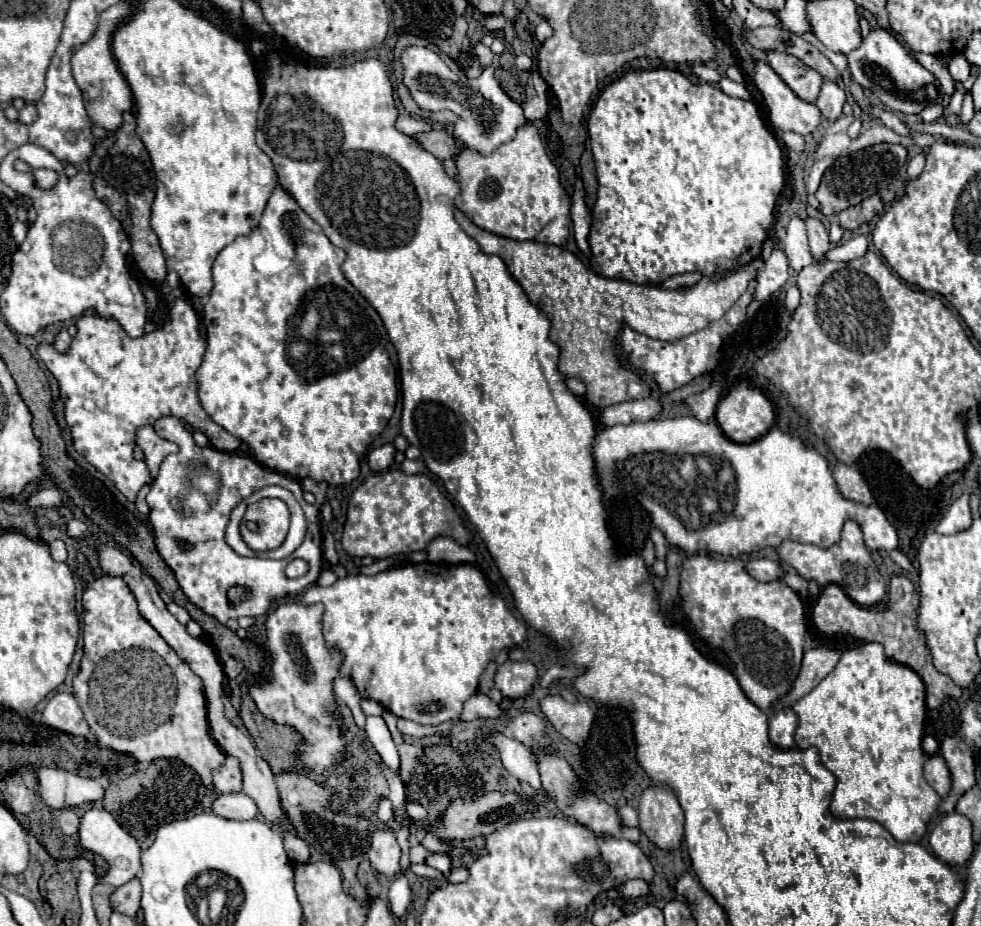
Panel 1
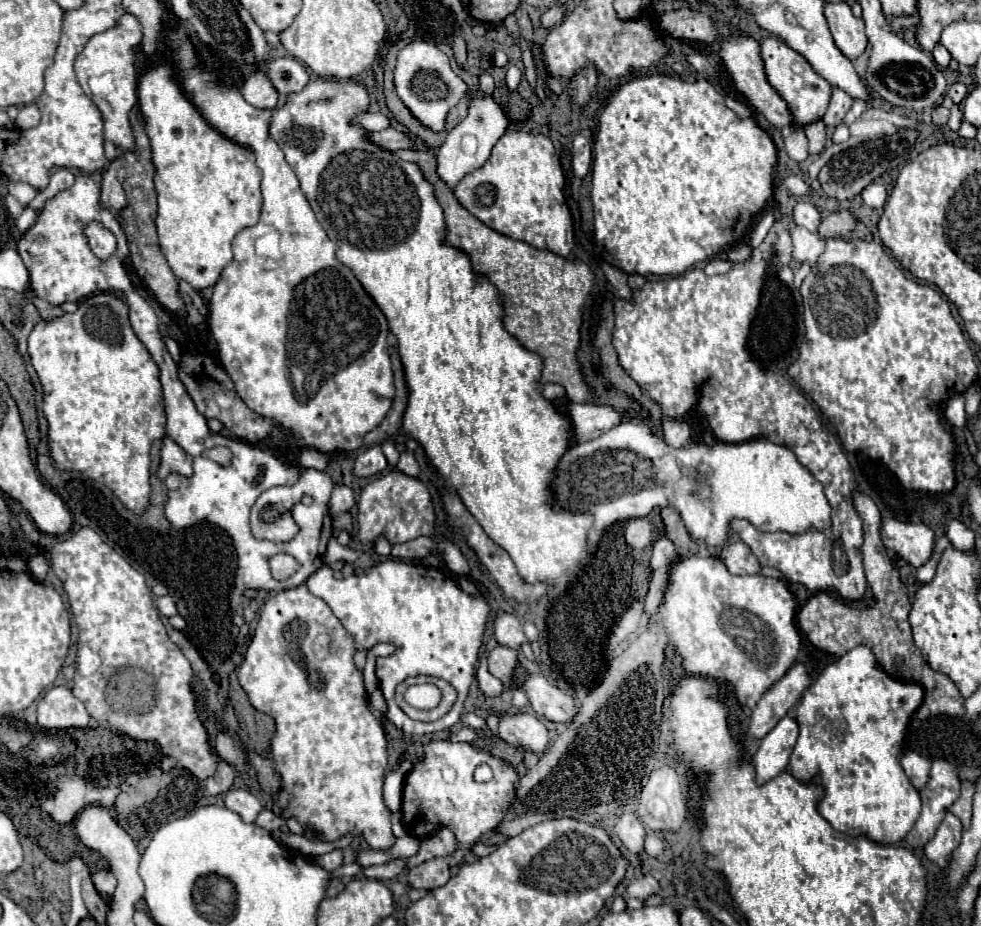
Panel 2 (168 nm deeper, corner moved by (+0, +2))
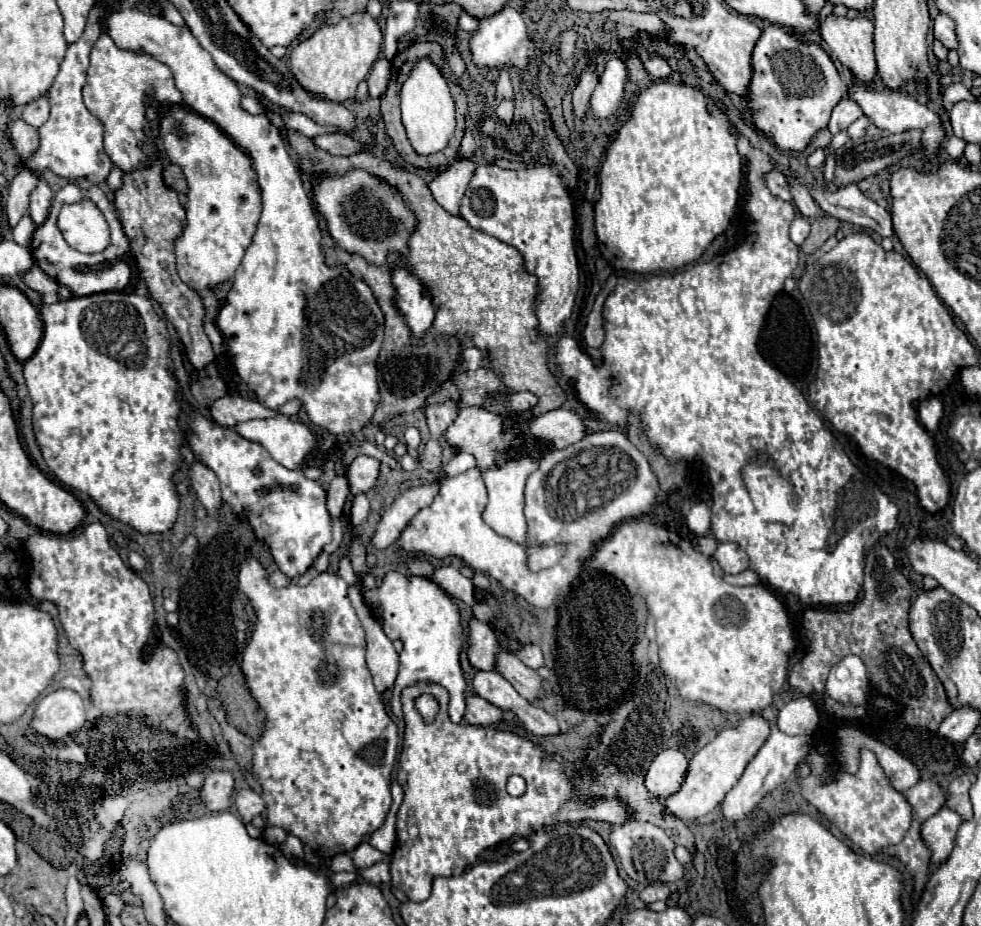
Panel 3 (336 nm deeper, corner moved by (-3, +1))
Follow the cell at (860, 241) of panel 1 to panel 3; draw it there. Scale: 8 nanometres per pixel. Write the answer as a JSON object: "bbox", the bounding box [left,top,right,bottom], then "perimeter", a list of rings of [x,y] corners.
{"bbox":[789,214,809,246],"perimeter":[[[797,214],[797,216],[795,216],[795,220],[791,222],[789,236],[791,236],[791,240],[793,240],[797,246],[801,246],[801,242],[809,236],[809,220],[807,220],[807,218],[803,218],[801,214]]]}

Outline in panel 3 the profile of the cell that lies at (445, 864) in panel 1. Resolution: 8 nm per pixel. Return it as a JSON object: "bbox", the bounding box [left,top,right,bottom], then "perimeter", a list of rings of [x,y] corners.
{"bbox":[351,842,385,870],"perimeter":[[[363,842],[363,844],[359,844],[359,846],[351,852],[351,858],[353,858],[355,868],[357,868],[357,870],[361,870],[361,868],[369,868],[371,864],[375,864],[375,862],[383,860],[383,858],[385,858],[385,854],[383,854],[383,852],[379,852],[379,850],[375,850],[371,844]]]}

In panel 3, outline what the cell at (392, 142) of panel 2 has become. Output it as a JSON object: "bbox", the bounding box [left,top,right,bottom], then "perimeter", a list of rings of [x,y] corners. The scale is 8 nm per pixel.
{"bbox":[311,134,361,156],"perimeter":[[[321,134],[311,138],[313,144],[333,156],[351,156],[361,150],[361,144],[353,138],[345,138],[341,134]]]}

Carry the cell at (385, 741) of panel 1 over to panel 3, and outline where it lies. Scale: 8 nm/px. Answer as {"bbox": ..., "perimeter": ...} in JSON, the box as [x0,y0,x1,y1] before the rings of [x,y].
{"bbox":[369,782,403,854],"perimeter":[[[393,782],[393,804],[387,812],[387,818],[383,822],[383,826],[379,830],[375,830],[371,836],[369,836],[369,844],[383,852],[383,854],[391,854],[393,852],[393,846],[395,846],[395,814],[401,806],[401,800],[403,800],[403,794],[401,794],[401,786],[397,782]]]}

